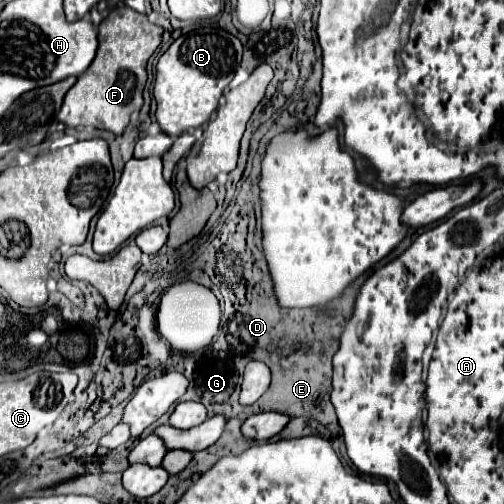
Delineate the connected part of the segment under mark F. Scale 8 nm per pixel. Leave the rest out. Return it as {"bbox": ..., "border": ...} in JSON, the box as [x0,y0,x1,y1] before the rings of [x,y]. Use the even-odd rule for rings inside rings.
{"bbox":[59,5,163,135],"border":[[[121,5],[113,9],[99,25],[99,49],[97,57],[89,65],[89,71],[77,77],[77,83],[67,91],[63,107],[59,111],[59,121],[65,123],[67,127],[87,127],[93,125],[97,129],[107,129],[115,135],[121,135],[125,127],[129,125],[129,117],[133,111],[139,111],[143,105],[143,87],[147,81],[147,61],[153,55],[153,51],[161,45],[161,35],[163,27],[149,23],[147,15],[141,15],[127,5]]]}

